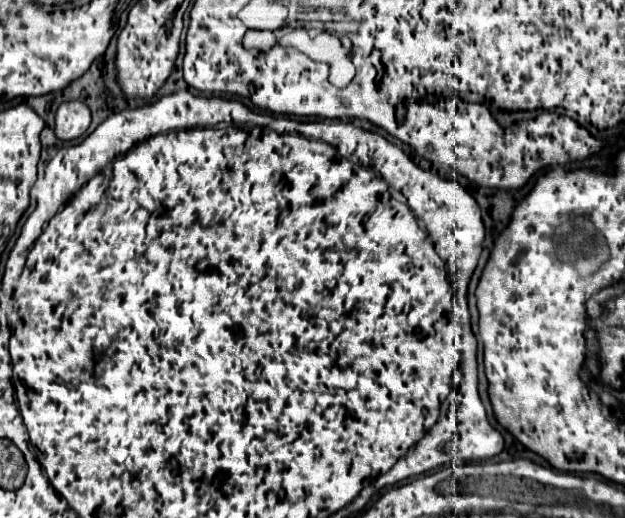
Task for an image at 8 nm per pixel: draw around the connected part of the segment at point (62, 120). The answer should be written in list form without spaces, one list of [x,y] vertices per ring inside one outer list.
[[[63,102],[55,114],[55,136],[59,140],[73,140],[85,134],[91,124],[91,112],[83,102]]]

